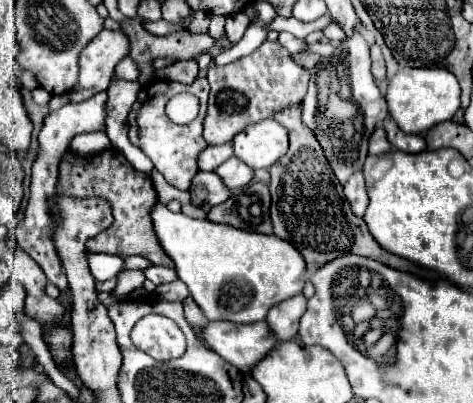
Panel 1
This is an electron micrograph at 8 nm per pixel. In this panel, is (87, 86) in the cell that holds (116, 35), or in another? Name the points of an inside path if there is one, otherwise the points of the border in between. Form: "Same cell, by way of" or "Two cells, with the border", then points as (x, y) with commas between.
Same cell, by way of (90, 74)

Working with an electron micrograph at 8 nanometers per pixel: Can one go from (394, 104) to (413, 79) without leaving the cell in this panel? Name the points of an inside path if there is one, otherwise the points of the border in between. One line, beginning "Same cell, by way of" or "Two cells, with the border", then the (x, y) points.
Same cell, by way of (398, 87)

